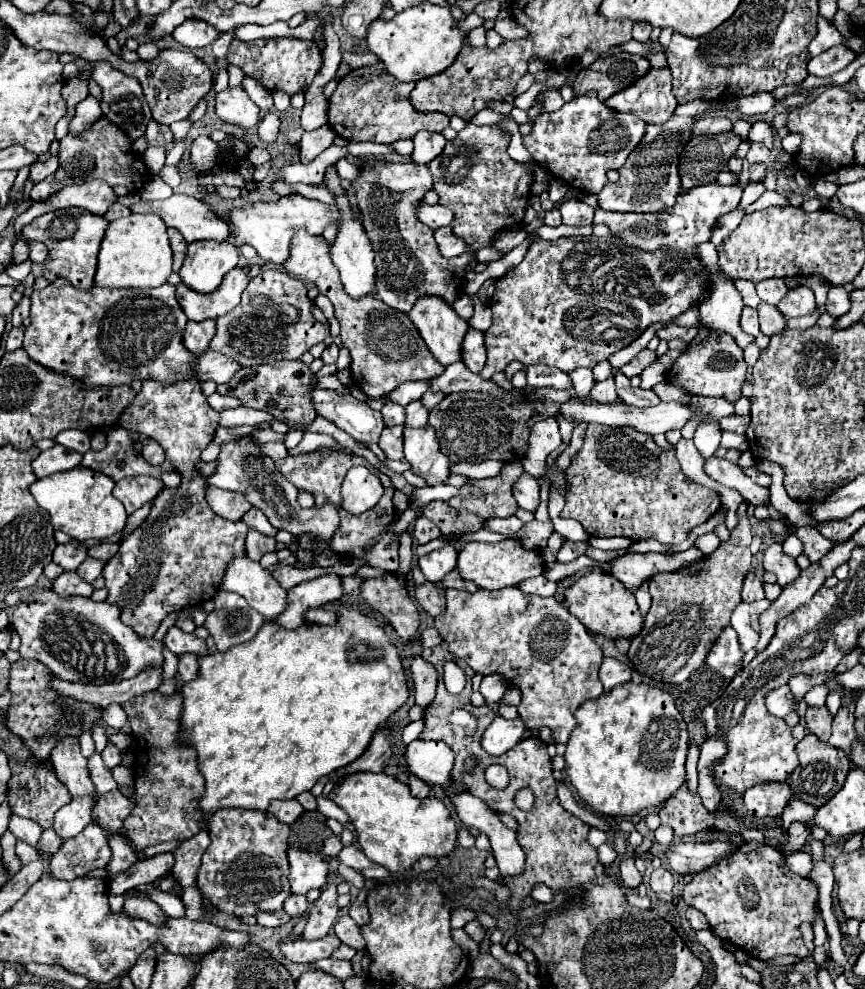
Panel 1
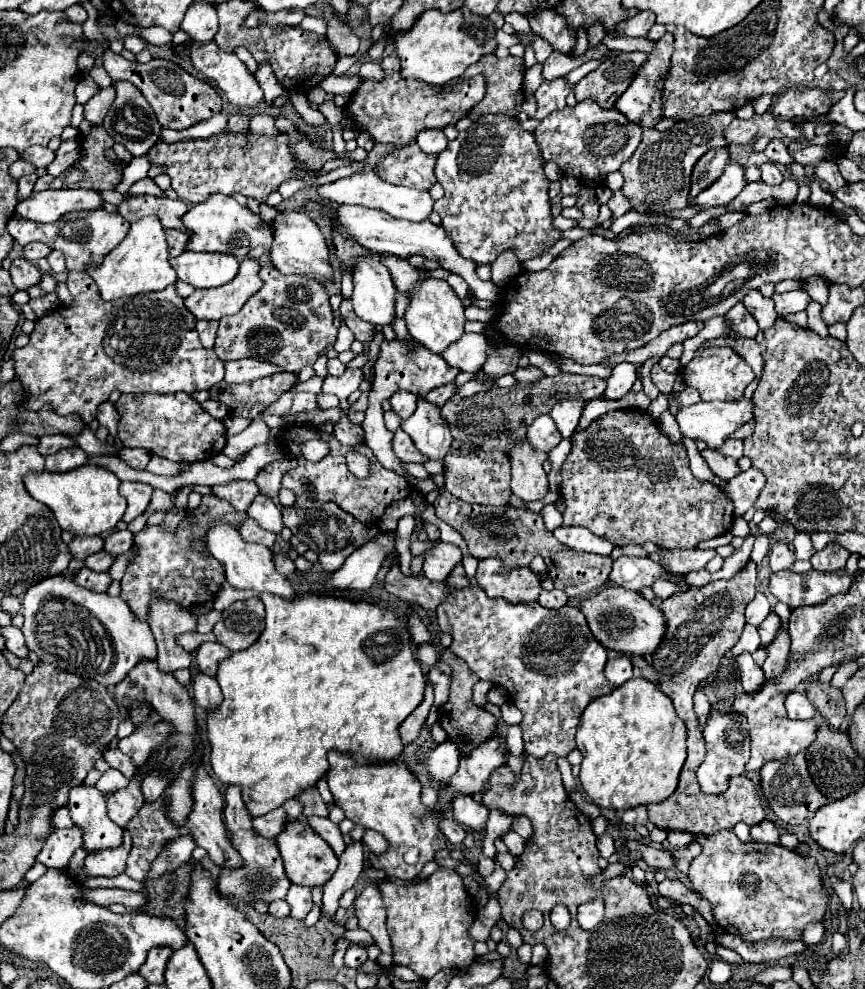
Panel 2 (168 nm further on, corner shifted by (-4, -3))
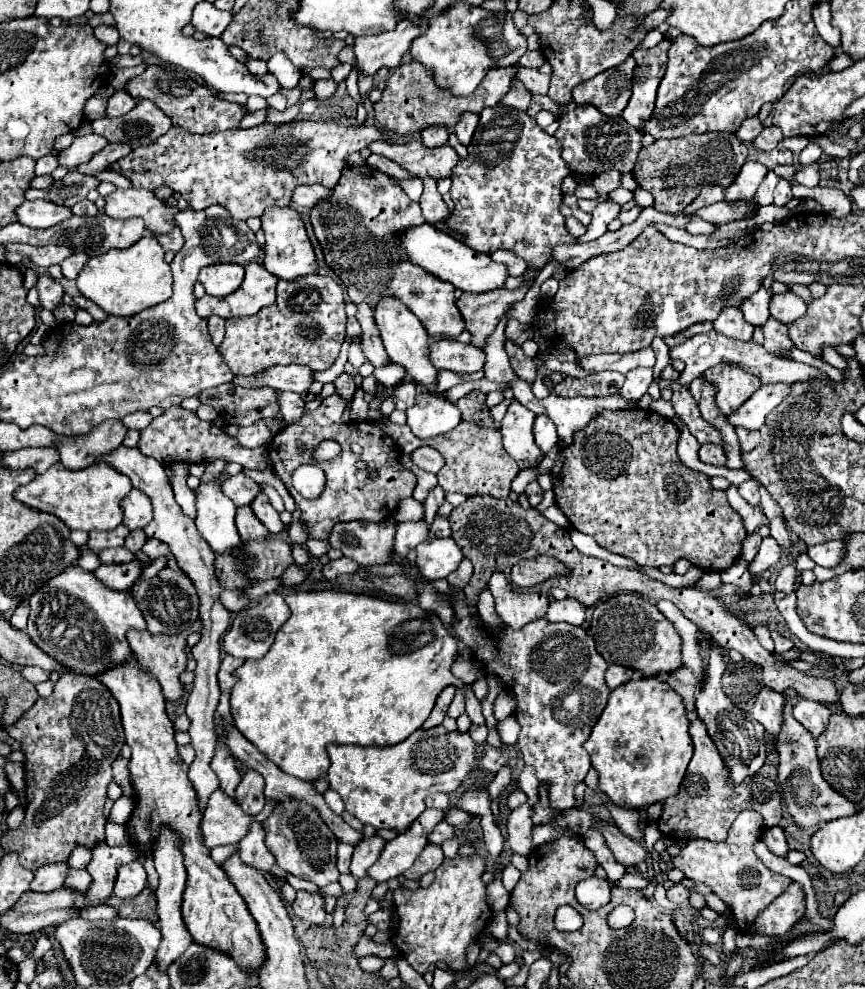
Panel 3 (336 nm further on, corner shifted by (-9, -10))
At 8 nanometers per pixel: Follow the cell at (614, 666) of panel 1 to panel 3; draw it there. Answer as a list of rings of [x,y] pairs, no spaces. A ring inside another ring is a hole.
[[[610,664],[608,670],[606,670],[606,684],[608,684],[610,690],[614,690],[614,688],[618,688],[620,684],[628,682],[632,676],[634,676],[634,670],[624,668],[624,666],[620,666],[620,664]]]

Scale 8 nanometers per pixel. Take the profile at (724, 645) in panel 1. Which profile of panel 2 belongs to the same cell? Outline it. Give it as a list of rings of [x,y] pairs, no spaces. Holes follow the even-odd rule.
[[[741,653],[737,657],[733,657],[733,663],[735,667],[739,669],[741,673],[741,683],[743,683],[743,689],[745,693],[755,693],[763,681],[765,681],[765,675],[761,671],[761,667],[757,667],[751,659],[751,653]]]

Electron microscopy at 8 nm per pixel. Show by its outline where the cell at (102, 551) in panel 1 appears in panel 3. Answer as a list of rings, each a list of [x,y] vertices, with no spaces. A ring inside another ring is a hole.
[[[140,528],[140,530],[134,530],[134,532],[130,532],[128,534],[128,538],[126,538],[126,542],[124,542],[124,546],[130,550],[130,552],[138,552],[144,544],[146,544],[146,540],[148,540],[148,536],[144,534],[144,530]]]

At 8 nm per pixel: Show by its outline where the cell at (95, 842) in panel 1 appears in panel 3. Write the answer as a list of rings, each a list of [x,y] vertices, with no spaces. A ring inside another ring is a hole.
[[[138,860],[120,866],[114,886],[114,894],[118,898],[134,898],[144,888],[146,888],[146,870]]]

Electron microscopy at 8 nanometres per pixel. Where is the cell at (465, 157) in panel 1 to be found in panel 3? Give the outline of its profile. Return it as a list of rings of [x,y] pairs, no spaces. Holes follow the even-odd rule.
[[[502,104],[482,110],[468,156],[454,166],[450,176],[454,214],[446,224],[464,232],[466,244],[478,252],[492,254],[504,248],[524,258],[528,266],[542,268],[556,244],[574,242],[558,210],[562,202],[560,184],[570,176],[560,154],[558,140],[546,134],[526,112]]]

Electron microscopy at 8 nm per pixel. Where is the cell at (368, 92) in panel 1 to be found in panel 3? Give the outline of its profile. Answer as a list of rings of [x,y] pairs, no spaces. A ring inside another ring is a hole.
[[[420,62],[402,64],[386,80],[382,100],[374,104],[376,120],[382,128],[392,130],[396,134],[420,132],[420,130],[424,130],[428,126],[436,126],[436,124],[452,126],[454,122],[458,122],[462,112],[480,114],[484,108],[496,106],[500,102],[500,98],[506,94],[506,90],[510,90],[512,80],[516,78],[516,70],[518,70],[518,66],[488,70],[486,78],[480,82],[480,86],[478,86],[478,90],[474,90],[474,94],[454,96],[454,94],[450,94],[450,90],[442,90],[436,82],[432,82],[430,70],[426,70]]]

